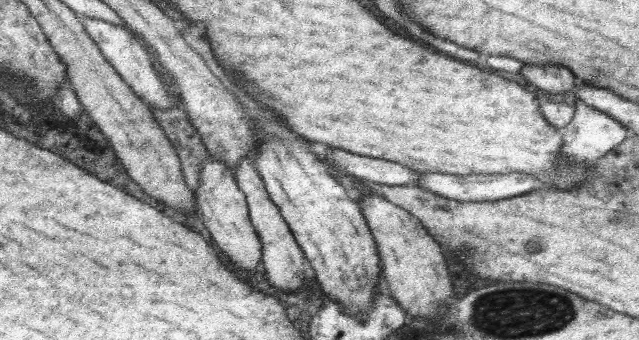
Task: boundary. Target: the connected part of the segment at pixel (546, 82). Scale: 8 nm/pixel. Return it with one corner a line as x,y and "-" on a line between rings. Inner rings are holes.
524,62
520,74
526,81
550,93
554,99
559,94
575,89
576,78
573,72
560,64
532,64

